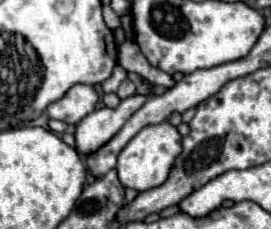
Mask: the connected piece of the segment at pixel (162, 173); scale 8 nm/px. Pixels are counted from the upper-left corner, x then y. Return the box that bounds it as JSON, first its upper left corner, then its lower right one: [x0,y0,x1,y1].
[117,120,181,192]

